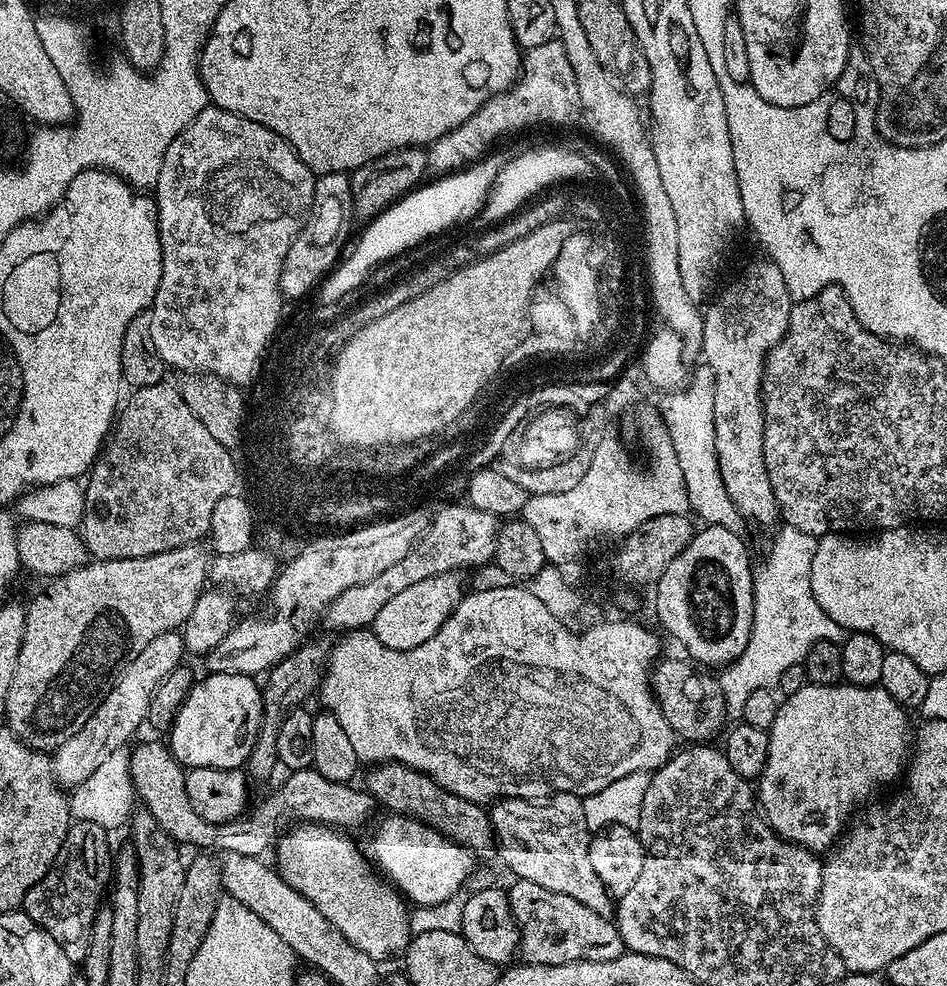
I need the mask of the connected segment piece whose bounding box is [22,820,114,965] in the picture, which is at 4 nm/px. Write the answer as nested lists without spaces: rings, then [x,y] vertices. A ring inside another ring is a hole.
[[[75,821],[62,842],[62,850],[58,850],[58,858],[28,891],[22,905],[23,912],[48,931],[50,938],[62,946],[62,954],[75,965],[86,958],[94,918],[102,906],[100,899],[105,899],[114,871],[114,852],[108,849],[108,836],[109,829],[98,826],[98,822]]]

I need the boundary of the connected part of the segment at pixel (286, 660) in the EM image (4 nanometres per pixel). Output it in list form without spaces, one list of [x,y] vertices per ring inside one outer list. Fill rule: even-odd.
[[[312,640],[301,643],[288,656],[282,658],[269,668],[262,680],[262,726],[258,730],[258,738],[254,742],[254,750],[246,765],[246,772],[253,781],[264,780],[275,768],[278,768],[278,732],[292,711],[305,703],[308,695],[315,693],[320,687],[330,651],[329,641]]]

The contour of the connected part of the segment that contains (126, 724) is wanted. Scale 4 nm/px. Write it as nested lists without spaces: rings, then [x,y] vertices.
[[[179,631],[167,632],[158,634],[154,642],[149,642],[142,649],[142,654],[124,665],[115,684],[104,693],[90,718],[86,718],[86,726],[82,726],[78,734],[66,738],[66,742],[62,742],[62,746],[51,753],[52,777],[57,784],[68,790],[75,788],[83,780],[90,778],[90,774],[94,774],[94,770],[102,766],[103,760],[114,754],[114,750],[125,747],[129,743],[127,740],[140,727],[145,727],[154,690],[158,690],[158,686],[172,671],[181,667],[183,660],[180,659],[185,659],[185,656],[183,635]]]

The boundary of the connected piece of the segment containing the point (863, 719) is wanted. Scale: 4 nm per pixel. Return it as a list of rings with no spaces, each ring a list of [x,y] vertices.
[[[841,682],[839,684],[806,683],[804,688],[798,690],[793,696],[787,697],[787,699],[781,703],[772,727],[767,729],[768,753],[766,754],[766,766],[760,771],[758,777],[758,807],[764,819],[768,821],[769,826],[772,827],[779,836],[784,837],[785,840],[790,840],[794,844],[801,844],[803,848],[808,848],[811,852],[820,854],[823,853],[823,848],[825,848],[825,850],[831,849],[833,845],[837,843],[841,833],[845,831],[846,821],[853,815],[852,807],[860,803],[860,805],[863,805],[865,801],[869,799],[867,796],[871,794],[872,787],[874,787],[879,780],[888,782],[894,779],[896,775],[896,779],[901,775],[902,769],[906,764],[906,757],[910,752],[908,716],[909,713],[906,709],[898,702],[894,702],[894,698],[890,698],[890,694],[886,694],[886,690],[879,686],[861,686],[847,682]]]

